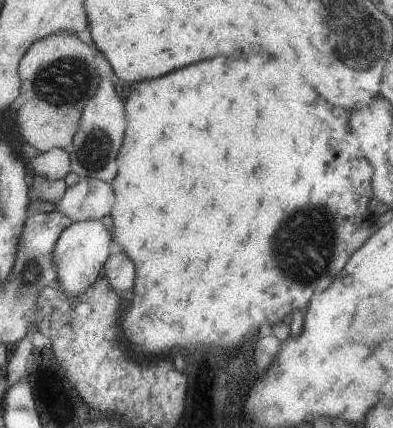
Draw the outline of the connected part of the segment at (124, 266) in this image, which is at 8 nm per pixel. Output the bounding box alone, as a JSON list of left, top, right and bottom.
[102,250,135,292]

